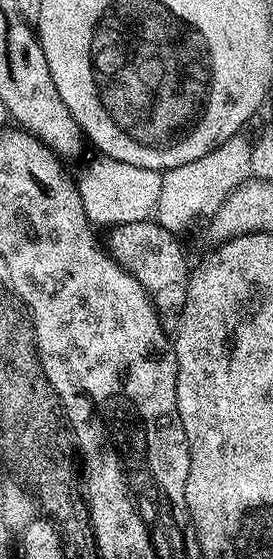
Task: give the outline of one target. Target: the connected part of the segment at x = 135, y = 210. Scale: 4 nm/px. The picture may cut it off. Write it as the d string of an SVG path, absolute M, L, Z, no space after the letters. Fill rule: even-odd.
M103 155L96 158L81 171L78 176L78 188L82 195L82 207L86 209L86 215L93 226L108 225L115 227L126 223L138 223L149 220L156 212L158 195L161 194L162 177L161 170L147 169L146 167L134 167L134 163L122 163L118 159L110 159Z

